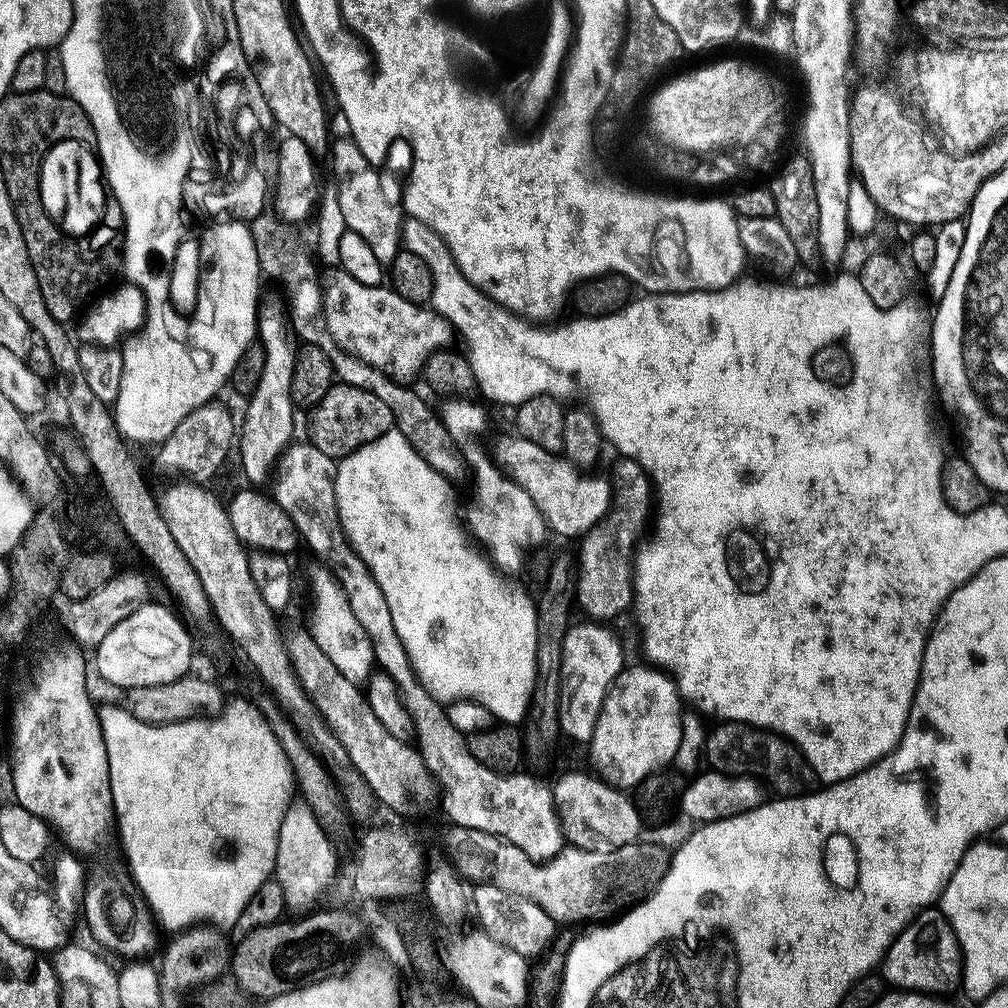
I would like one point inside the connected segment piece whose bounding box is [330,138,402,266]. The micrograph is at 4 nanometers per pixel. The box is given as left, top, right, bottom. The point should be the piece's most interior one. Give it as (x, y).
(368, 211)

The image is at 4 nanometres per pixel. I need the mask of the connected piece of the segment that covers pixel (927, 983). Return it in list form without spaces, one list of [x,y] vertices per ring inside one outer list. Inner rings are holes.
[[[929,906],[919,912],[907,924],[886,953],[887,979],[897,984],[900,990],[911,990],[925,994],[948,994],[962,980],[962,957],[960,944],[956,940],[950,922],[944,913]]]

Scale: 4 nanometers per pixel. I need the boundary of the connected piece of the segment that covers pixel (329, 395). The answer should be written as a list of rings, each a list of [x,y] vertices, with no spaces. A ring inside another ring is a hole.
[[[333,383],[330,390],[311,409],[312,436],[310,443],[318,446],[322,454],[333,458],[349,456],[354,450],[382,438],[382,434],[393,431],[396,419],[390,414],[390,406],[378,398],[370,390],[366,390],[359,383]]]

